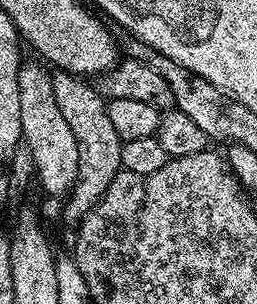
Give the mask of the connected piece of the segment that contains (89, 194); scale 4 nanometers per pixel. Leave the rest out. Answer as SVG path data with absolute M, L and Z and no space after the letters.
M55 70L51 74L52 93L56 93L56 105L60 109L64 121L72 128L72 137L76 137L76 145L80 149L80 165L76 173L76 181L69 195L65 196L66 219L71 225L77 224L104 197L108 185L112 185L112 177L122 170L120 153L123 141L116 133L112 120L106 112L107 100L103 99L93 82L85 78L69 75L67 71Z

